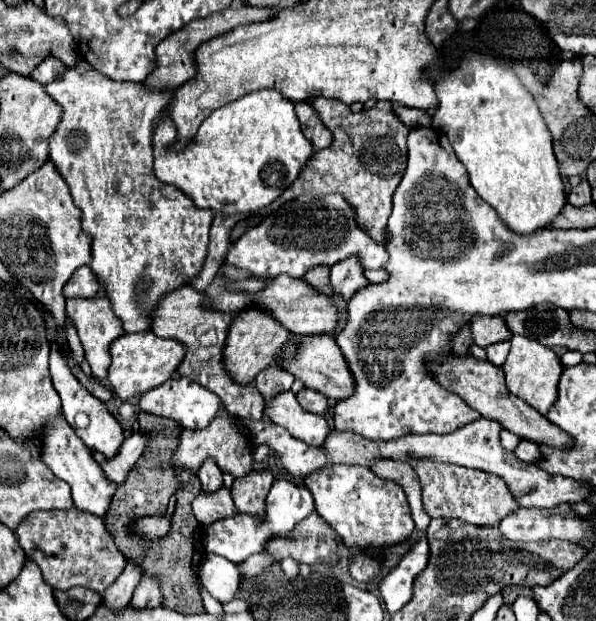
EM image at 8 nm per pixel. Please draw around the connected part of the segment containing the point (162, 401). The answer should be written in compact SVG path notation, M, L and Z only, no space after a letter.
M169 379L167 385L159 385L147 393L143 393L139 399L139 407L141 407L141 411L175 419L177 423L181 423L187 429L203 429L205 425L209 425L211 419L215 419L219 415L223 405L215 393L211 393L209 389L197 385L189 379Z

